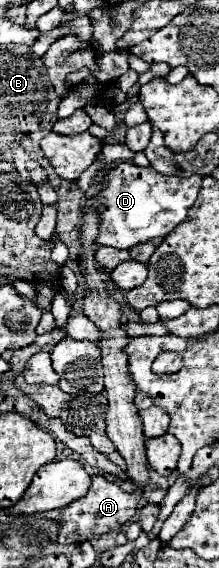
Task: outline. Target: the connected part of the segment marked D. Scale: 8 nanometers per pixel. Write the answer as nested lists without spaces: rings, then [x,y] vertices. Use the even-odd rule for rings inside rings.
[[[120,163],[108,171],[104,189],[96,195],[96,205],[100,205],[102,225],[98,245],[108,245],[116,249],[130,249],[144,241],[160,241],[172,233],[186,217],[200,191],[202,177],[192,175],[188,179],[176,175],[160,175],[152,167],[138,167],[134,163]]]

